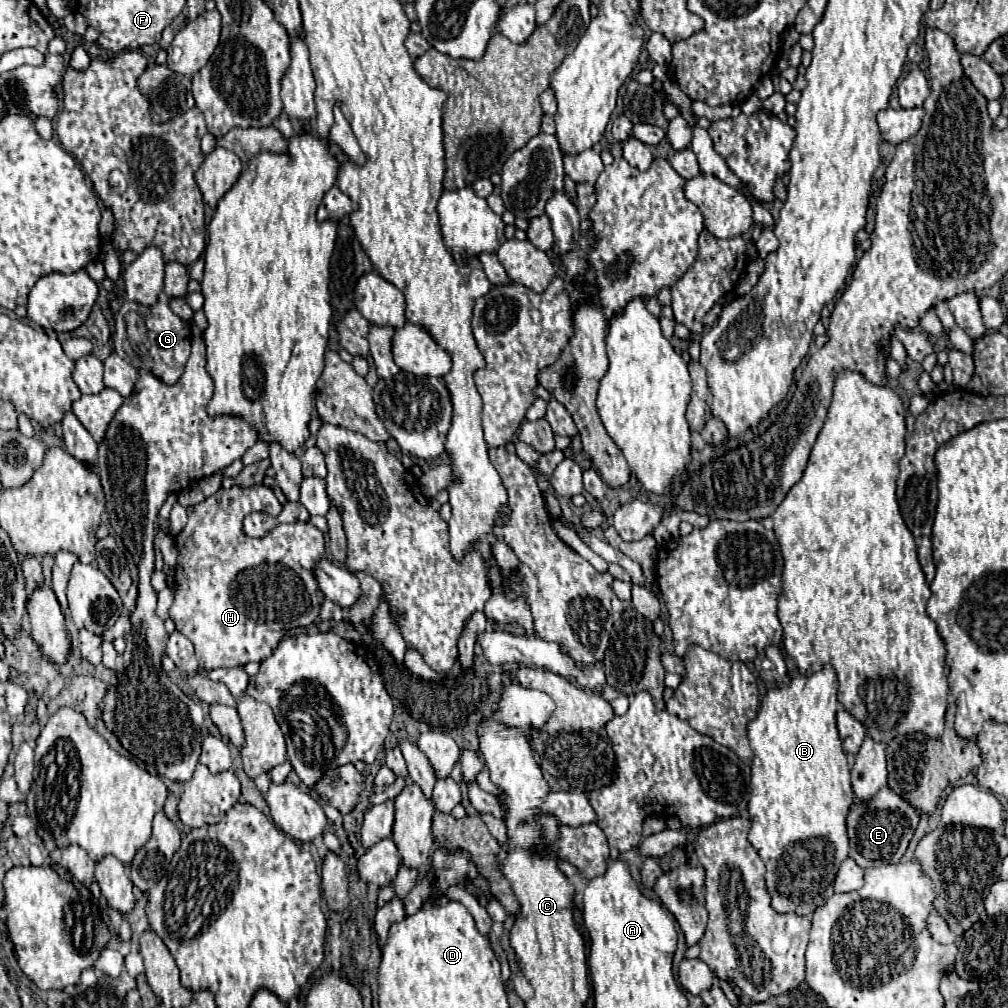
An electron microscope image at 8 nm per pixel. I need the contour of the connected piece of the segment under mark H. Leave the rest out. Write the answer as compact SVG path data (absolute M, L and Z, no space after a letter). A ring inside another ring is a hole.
M221 488L203 502L187 508L187 512L189 522L175 538L177 566L171 618L177 630L193 642L201 670L207 672L213 668L237 668L245 666L247 662L261 662L273 652L273 646L277 646L277 642L289 634L289 630L303 630L319 618L319 608L325 596L321 594L317 580L313 578L313 562L325 556L323 532L307 522L277 524L263 538L241 536L241 524L247 514L265 512L273 518L279 516L281 504L271 488Z

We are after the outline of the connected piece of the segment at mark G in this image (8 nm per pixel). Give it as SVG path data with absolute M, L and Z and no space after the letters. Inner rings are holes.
M161 298L153 306L141 306L137 302L125 300L125 304L115 314L115 334L113 334L115 352L121 358L125 358L129 364L133 364L137 370L151 372L167 386L173 386L185 370L185 362L191 352L191 338L189 336L191 336L189 326L177 314L173 314L167 298L165 300ZM139 352L143 352L147 356L143 362L135 360L135 356Z

